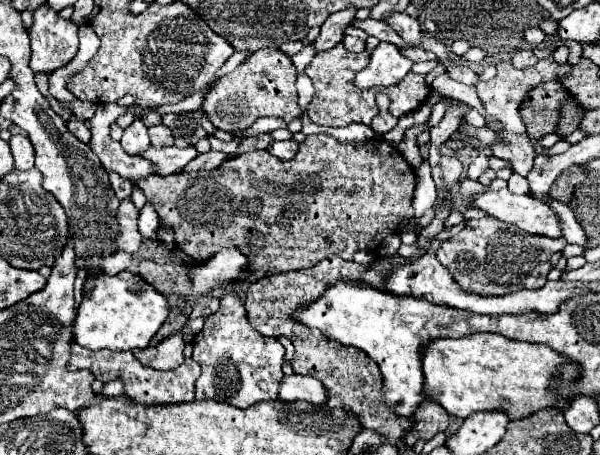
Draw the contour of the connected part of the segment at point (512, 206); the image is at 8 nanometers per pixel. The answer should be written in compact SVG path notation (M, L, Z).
M507 187L499 191L487 189L477 197L469 197L467 205L481 209L503 223L513 223L525 233L561 237L557 217L553 215L553 211L549 211L549 207L545 207L545 203L529 195L515 195Z

